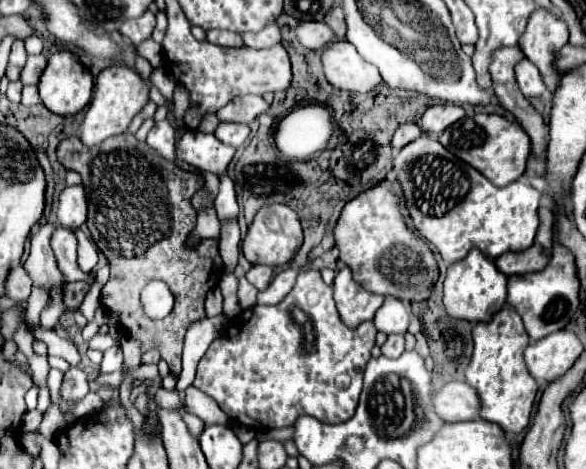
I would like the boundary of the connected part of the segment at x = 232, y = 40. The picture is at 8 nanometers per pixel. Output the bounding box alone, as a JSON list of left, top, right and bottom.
[207,29,243,47]

